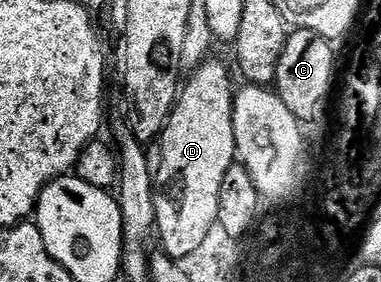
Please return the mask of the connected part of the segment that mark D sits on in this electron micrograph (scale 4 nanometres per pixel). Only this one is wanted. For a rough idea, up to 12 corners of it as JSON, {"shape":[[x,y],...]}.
{"shape":[[220,62],[187,75],[158,139],[156,230],[185,260],[237,161]]}

